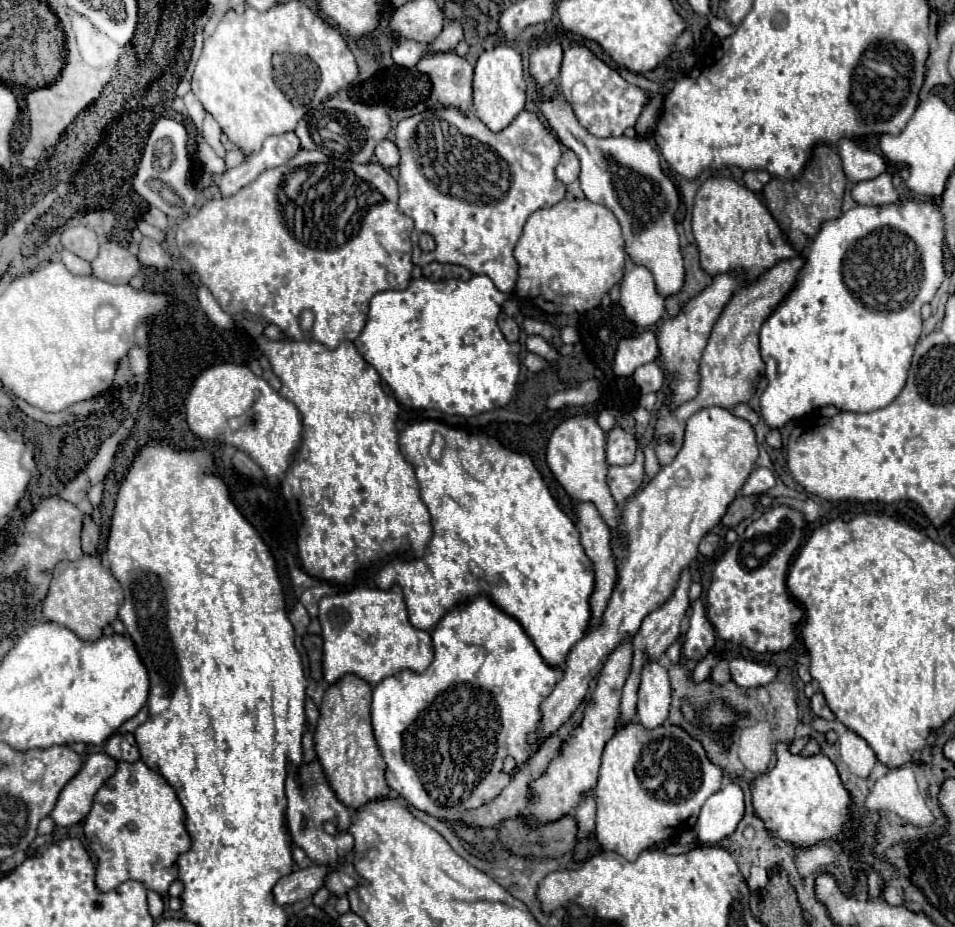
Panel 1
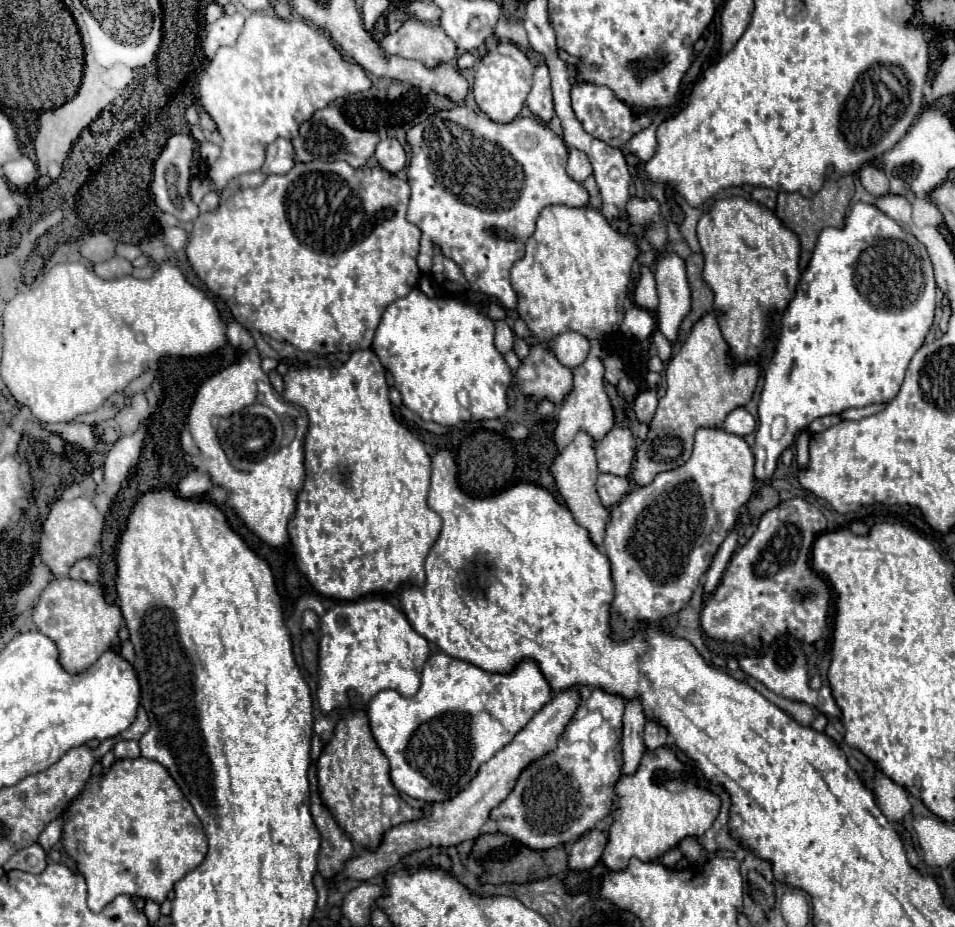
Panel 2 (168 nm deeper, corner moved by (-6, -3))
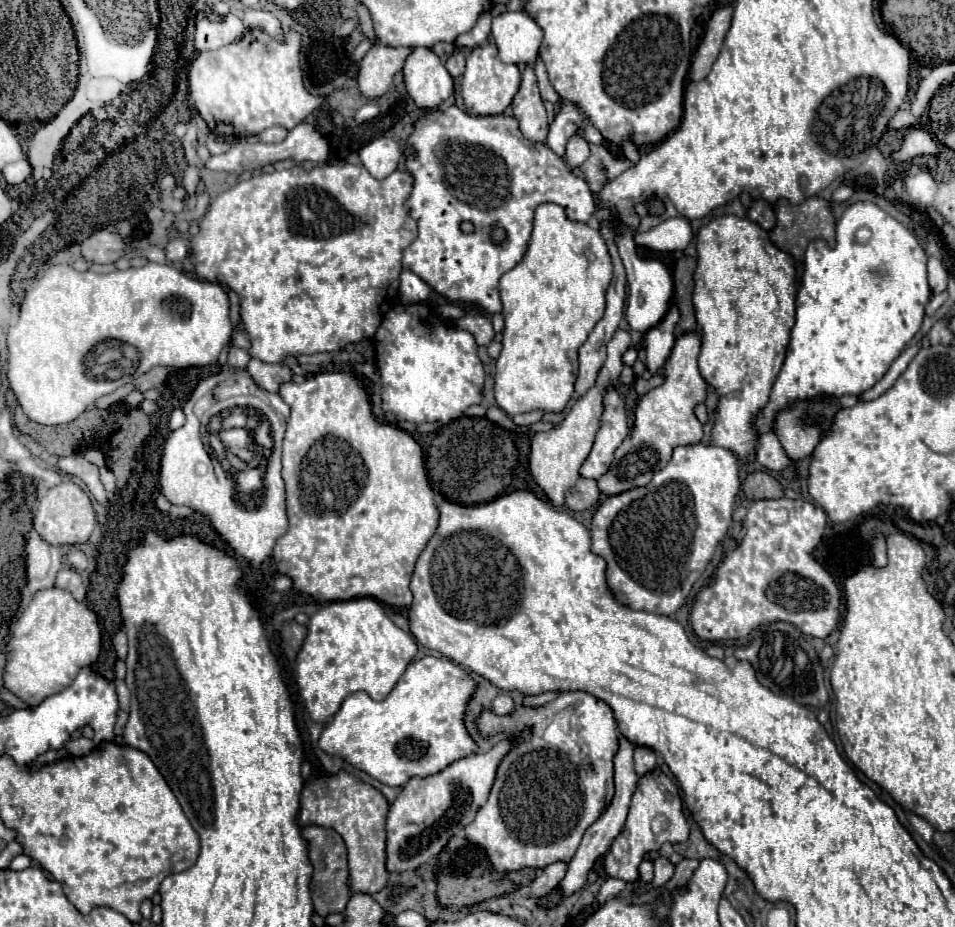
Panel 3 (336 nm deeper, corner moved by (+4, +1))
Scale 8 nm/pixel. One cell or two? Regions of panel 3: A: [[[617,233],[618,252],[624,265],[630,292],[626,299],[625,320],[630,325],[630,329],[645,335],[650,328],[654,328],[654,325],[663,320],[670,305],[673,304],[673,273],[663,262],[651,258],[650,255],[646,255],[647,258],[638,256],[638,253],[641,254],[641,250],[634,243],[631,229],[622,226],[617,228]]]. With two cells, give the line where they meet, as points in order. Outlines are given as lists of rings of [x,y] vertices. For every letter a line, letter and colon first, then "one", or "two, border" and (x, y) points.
A: one

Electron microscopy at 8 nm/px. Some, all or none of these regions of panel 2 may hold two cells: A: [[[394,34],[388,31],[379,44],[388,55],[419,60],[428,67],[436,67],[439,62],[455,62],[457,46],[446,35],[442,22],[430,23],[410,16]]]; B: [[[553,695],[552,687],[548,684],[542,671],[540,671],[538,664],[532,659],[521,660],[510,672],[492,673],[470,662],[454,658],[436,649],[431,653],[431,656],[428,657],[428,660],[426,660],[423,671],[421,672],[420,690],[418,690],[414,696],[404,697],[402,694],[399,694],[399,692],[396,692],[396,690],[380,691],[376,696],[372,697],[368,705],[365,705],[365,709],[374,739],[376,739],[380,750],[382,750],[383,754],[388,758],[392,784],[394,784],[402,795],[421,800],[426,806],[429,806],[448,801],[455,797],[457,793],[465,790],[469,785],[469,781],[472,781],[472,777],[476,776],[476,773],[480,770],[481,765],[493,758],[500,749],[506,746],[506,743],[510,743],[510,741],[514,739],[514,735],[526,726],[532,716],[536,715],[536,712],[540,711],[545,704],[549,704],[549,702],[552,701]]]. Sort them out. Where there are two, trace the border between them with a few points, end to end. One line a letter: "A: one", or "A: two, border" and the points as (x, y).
A: one
B: one

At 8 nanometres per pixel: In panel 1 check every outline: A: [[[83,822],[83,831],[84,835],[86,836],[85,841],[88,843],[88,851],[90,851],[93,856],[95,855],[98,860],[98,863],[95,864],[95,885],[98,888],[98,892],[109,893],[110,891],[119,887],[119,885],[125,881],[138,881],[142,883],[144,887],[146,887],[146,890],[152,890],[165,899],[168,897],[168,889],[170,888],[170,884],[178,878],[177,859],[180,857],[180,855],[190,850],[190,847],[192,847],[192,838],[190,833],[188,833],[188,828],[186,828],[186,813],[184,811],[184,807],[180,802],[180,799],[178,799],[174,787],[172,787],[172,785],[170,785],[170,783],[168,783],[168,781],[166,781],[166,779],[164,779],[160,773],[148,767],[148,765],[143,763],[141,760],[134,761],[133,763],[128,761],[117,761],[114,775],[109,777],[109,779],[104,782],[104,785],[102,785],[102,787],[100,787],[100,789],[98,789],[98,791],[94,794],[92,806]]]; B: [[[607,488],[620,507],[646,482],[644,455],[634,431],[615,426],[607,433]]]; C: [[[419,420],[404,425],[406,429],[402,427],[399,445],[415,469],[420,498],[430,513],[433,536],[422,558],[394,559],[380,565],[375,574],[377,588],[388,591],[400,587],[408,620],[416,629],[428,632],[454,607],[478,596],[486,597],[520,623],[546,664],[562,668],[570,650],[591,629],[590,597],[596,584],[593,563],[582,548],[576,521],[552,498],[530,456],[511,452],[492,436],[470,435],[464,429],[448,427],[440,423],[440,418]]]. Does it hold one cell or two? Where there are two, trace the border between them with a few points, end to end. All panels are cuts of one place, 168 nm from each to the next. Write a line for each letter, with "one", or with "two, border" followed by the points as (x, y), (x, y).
A: one
B: two, border (638, 447), (634, 454), (634, 459), (628, 464), (608, 466)
C: one

